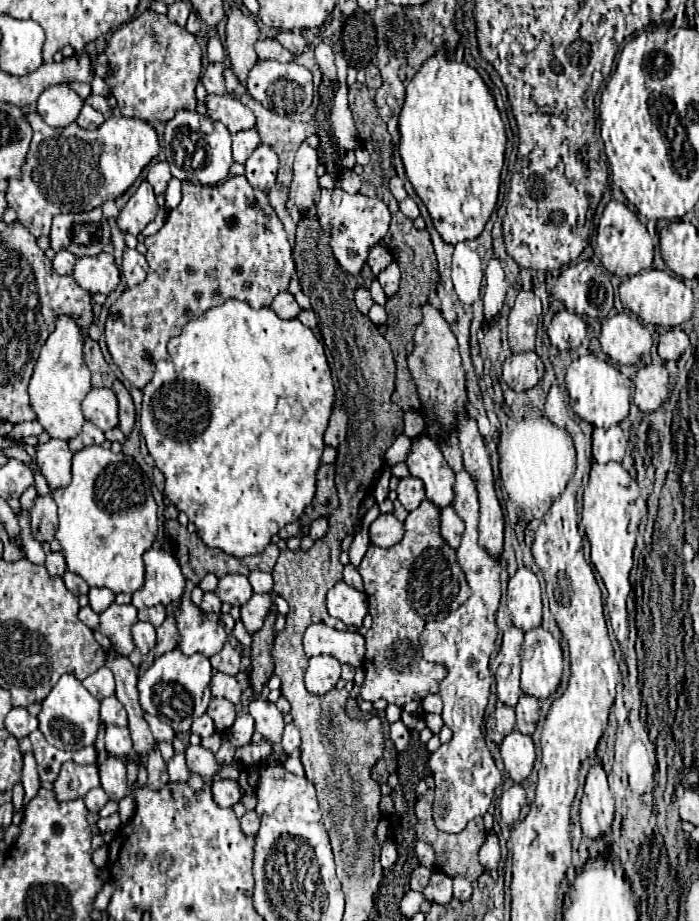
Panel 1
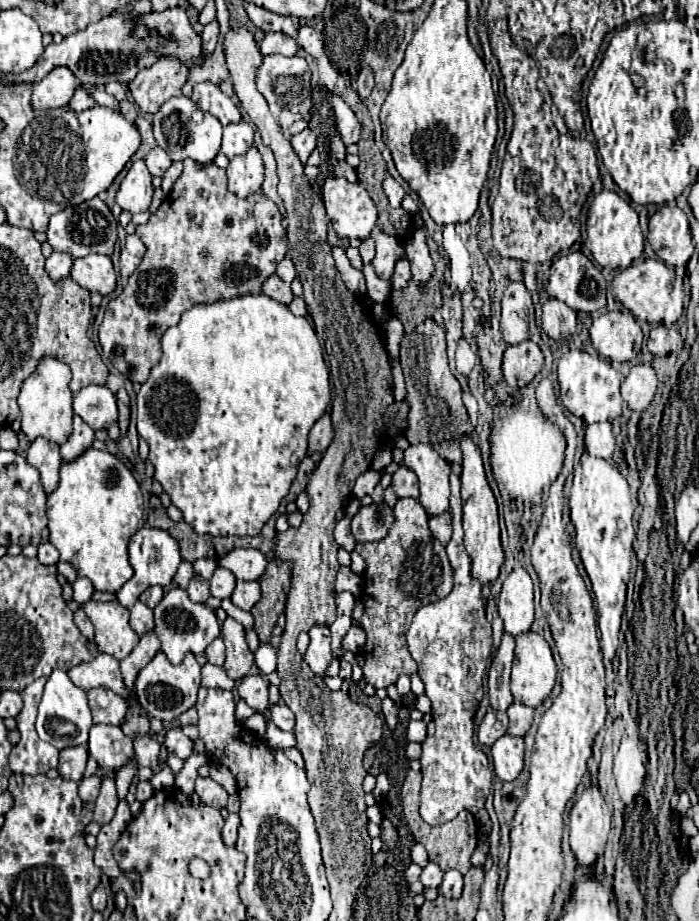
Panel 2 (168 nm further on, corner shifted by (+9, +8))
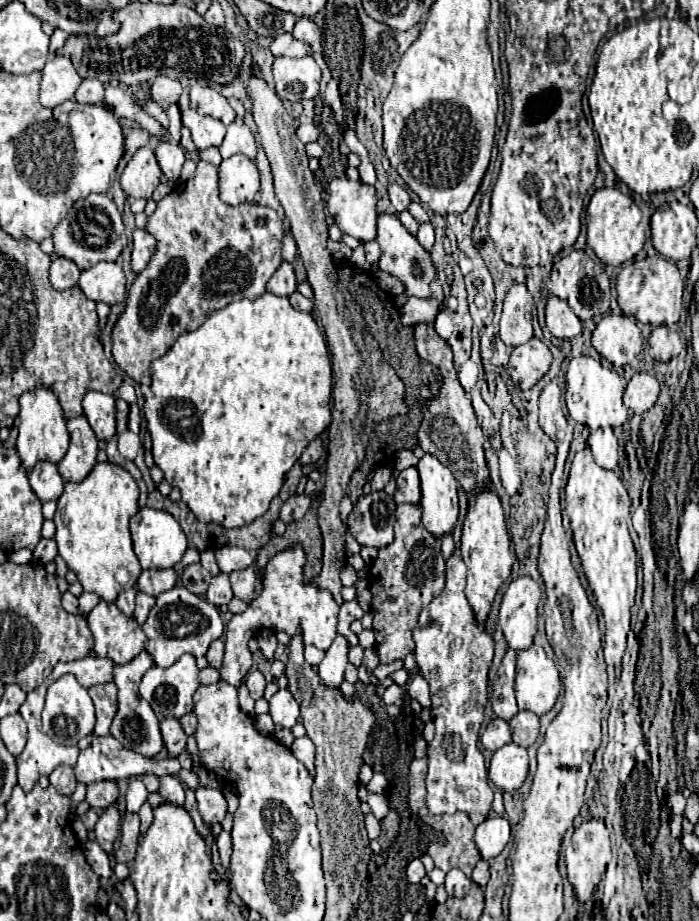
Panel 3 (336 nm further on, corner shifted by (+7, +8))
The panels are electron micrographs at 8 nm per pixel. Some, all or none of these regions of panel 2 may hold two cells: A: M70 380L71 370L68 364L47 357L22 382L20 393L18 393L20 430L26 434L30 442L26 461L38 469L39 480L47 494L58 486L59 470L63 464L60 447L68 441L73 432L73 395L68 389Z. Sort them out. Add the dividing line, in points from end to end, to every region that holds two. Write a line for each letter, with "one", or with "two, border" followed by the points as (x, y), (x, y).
A: two, border (30, 443), (41, 436), (60, 446)

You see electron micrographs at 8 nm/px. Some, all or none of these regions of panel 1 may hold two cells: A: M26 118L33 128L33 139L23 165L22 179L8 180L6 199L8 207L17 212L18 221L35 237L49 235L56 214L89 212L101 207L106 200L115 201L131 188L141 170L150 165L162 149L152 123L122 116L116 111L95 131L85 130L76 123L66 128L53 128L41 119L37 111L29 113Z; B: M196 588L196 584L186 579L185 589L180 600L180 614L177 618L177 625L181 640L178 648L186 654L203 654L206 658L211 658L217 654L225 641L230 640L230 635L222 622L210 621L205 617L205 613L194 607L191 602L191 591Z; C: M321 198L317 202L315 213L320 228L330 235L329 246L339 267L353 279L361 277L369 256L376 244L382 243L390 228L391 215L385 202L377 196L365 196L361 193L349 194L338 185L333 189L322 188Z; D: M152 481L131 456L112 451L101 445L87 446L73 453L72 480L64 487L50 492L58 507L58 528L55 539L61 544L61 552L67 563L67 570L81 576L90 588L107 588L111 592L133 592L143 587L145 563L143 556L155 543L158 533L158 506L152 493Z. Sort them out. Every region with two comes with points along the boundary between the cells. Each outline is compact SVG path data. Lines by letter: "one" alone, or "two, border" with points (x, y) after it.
A: one
B: one
C: one
D: one

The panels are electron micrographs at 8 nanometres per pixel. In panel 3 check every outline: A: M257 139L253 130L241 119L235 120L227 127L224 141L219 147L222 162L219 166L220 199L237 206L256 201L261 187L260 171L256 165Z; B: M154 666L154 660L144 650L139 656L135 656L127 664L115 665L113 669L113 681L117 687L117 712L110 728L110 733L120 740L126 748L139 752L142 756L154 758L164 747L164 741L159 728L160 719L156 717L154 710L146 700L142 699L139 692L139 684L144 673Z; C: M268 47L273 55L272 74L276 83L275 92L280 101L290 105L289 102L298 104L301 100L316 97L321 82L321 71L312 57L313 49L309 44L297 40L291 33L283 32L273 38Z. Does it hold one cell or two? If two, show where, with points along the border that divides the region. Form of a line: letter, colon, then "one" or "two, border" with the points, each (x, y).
A: two, border (223, 159), (235, 153), (240, 153), (254, 160)
B: one
C: two, border (311, 55), (303, 55), (301, 57), (277, 55), (273, 58)

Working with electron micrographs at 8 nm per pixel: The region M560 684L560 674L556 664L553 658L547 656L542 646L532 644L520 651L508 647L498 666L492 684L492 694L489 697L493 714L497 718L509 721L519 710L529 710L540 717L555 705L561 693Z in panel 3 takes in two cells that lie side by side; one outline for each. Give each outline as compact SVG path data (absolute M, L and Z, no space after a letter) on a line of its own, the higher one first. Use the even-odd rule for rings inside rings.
M538 644L517 651L515 668L515 698L519 710L529 710L539 717L550 711L561 693L560 674L553 658L547 656L544 648Z
M508 647L504 653L492 684L492 694L489 702L497 718L509 721L519 708L515 698L515 668L517 663L517 650Z

